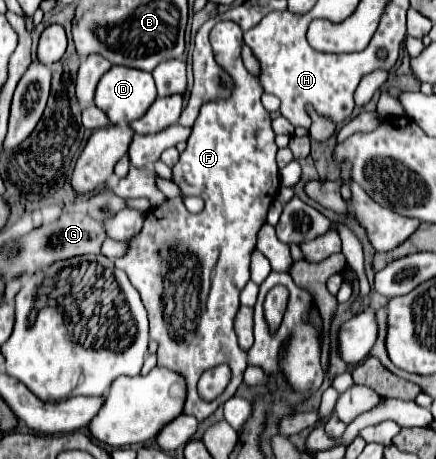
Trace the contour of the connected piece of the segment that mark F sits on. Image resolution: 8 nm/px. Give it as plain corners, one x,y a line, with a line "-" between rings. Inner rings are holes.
218,21
210,31
210,43
218,65
224,67
224,71
230,71
234,89
228,99
208,101
200,109
186,141
186,149
172,167
172,181
180,187
180,197
166,199
162,205
150,209
140,233
128,239
126,253
114,259
114,265
128,275
148,311
149,337
158,343
158,367
166,367
184,377
184,413
198,421
204,421
218,405
234,397
242,383
244,369
248,367
246,351
240,349
234,333
234,315
240,307
240,291
250,281
248,265
256,247
256,233
266,223
268,207
280,187
276,167
278,147
274,143
272,119
260,103
264,89
260,81
246,71
240,57
244,43
242,29
232,21
-
188,195
196,195
204,201
204,209
200,213
190,213
184,207
184,197
-
210,259
216,259
214,281
212,275
206,275
206,263
210,263
-
206,279
210,279
210,291
202,305
202,283
206,283
-
162,301
166,303
166,311
-
194,327
198,327
196,333
-
220,363
228,363
232,367
232,381
224,395
206,403
198,397
196,383
206,369

